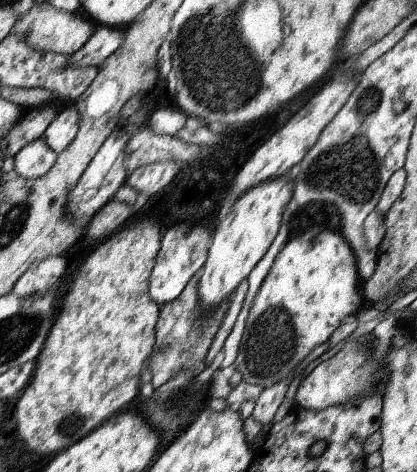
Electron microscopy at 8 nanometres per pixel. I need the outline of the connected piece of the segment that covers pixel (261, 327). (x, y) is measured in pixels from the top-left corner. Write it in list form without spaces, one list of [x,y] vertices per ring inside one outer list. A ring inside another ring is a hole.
[[[317,227],[304,236],[289,238],[252,301],[234,364],[242,374],[241,380],[265,389],[294,371],[316,346],[329,340],[343,318],[358,311],[356,282],[363,273],[351,246],[336,232]]]

